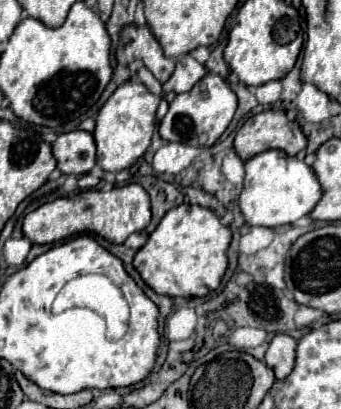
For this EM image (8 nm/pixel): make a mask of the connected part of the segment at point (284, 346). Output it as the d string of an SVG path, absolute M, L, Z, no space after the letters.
M278 333L270 341L264 361L270 369L274 369L276 379L286 379L288 373L292 371L294 359L296 359L296 345L298 345L296 339L292 339L286 333Z

